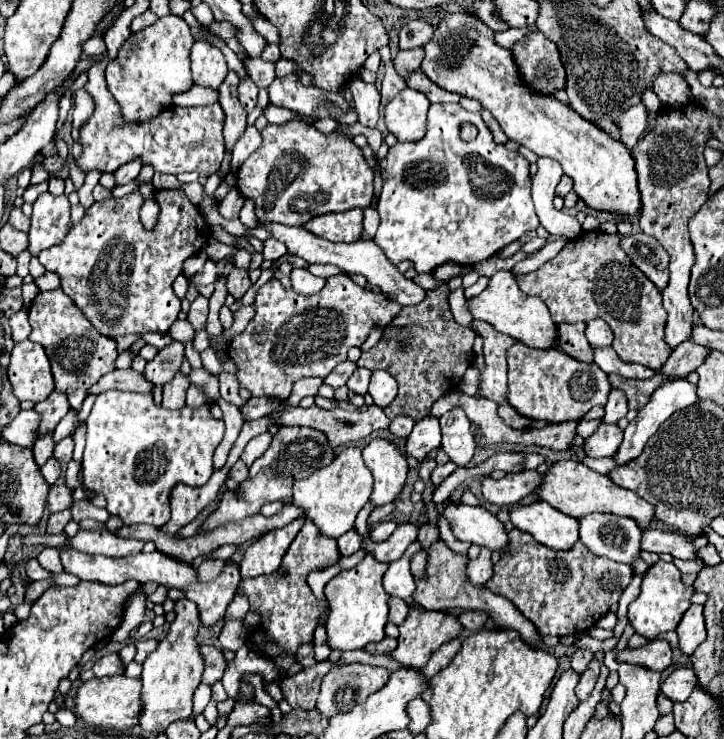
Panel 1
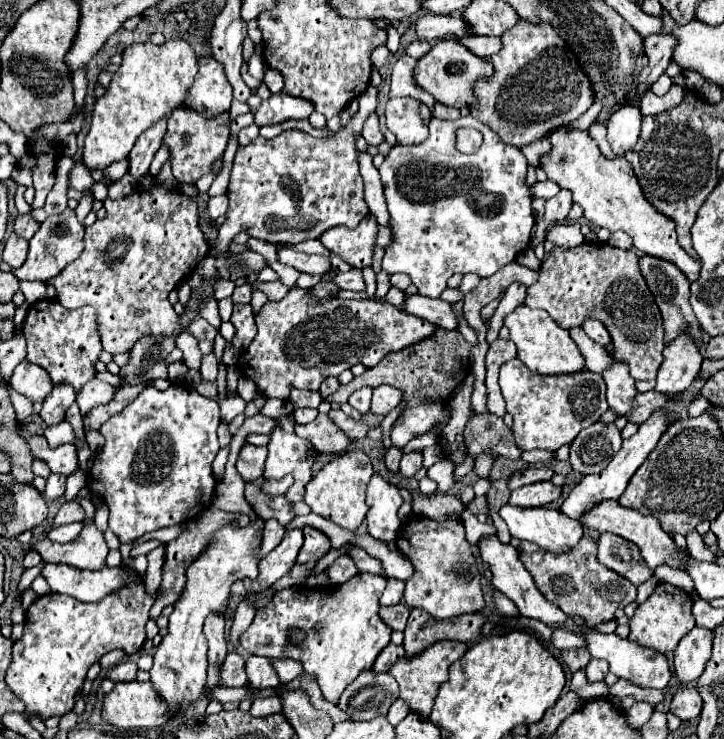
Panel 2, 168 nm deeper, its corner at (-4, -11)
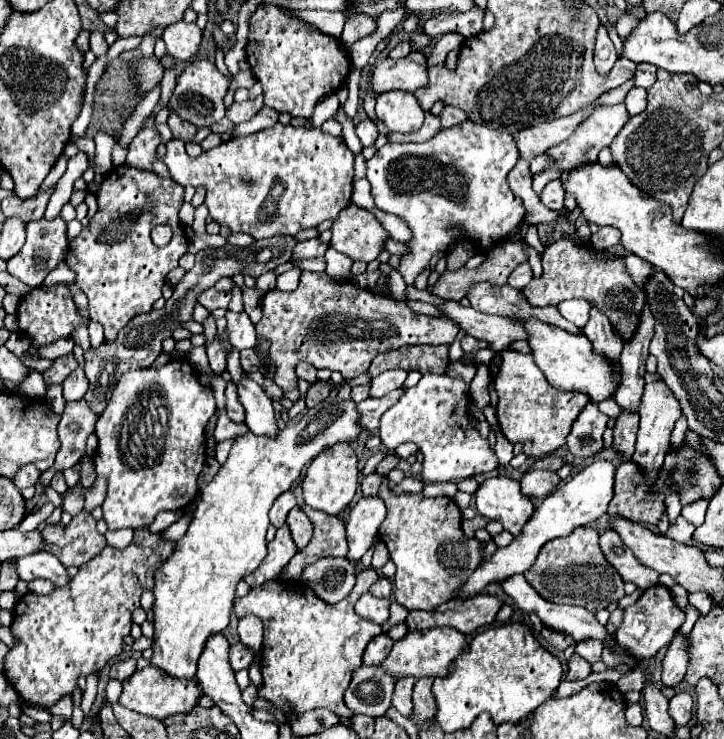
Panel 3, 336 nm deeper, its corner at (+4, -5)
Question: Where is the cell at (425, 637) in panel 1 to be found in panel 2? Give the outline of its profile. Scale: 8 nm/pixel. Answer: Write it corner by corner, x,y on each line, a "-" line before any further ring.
412,609
404,631
406,655
414,657
420,651
424,651
428,645
442,639
472,643
480,637
484,621
486,619
482,613
460,615
456,619
434,619
422,609

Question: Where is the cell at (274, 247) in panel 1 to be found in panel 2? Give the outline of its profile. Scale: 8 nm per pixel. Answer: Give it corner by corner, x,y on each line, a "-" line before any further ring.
280,249
278,261
310,275
324,275
330,271
328,255
308,255
308,253
296,253
292,249

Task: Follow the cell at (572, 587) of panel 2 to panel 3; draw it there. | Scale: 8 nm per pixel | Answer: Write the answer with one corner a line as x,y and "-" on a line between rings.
578,527
570,535
548,541
538,557
536,563
524,573
526,581
548,601
552,603
566,603
566,605
580,605
590,613
598,613
606,609
610,603
618,603
624,597
624,581
610,567
598,547
598,531
592,527

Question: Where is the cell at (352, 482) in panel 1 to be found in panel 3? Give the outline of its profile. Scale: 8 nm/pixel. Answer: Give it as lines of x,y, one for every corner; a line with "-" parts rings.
336,443
328,449
324,449
308,467
306,477
302,481
302,491
304,491
304,501
312,509
324,511
328,515
340,515
350,501
356,495
358,487
358,459
354,449
348,443

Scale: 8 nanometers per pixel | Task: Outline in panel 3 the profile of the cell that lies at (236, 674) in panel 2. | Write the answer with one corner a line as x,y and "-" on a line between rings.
236,643
230,647
230,665
234,671
240,669
248,669
252,665
252,653
248,649
244,649
242,643

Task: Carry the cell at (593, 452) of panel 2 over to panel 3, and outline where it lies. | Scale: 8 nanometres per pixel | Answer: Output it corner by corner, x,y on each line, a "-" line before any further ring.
596,403
586,405
572,425
572,431
566,439
566,449
576,459
594,457
604,447
602,435
606,431
606,423
608,423
608,417
598,411

